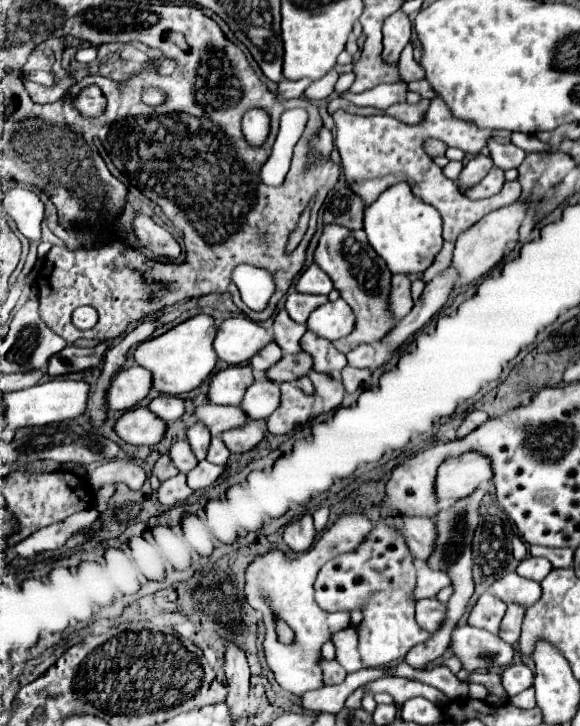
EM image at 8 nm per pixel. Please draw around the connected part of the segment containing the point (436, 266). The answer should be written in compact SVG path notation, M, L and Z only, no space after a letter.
M444 242L442 250L437 254L432 265L427 268L422 274L422 280L425 283L430 282L437 274L442 272L450 266L452 254L454 250L454 243Z

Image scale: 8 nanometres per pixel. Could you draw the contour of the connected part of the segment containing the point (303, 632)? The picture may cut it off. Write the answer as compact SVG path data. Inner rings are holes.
M342 514L332 528L324 530L324 534L314 542L310 550L298 556L286 556L282 552L268 552L256 558L246 570L246 600L252 608L264 614L266 624L266 640L264 640L264 654L268 668L272 670L276 682L292 692L302 696L308 690L318 690L324 686L322 682L322 668L320 668L320 648L330 636L342 628L348 628L348 612L344 614L330 614L322 612L314 600L314 580L324 562L330 558L352 552L370 532L372 522L366 514ZM276 620L284 620L294 632L294 644L278 644L276 634Z

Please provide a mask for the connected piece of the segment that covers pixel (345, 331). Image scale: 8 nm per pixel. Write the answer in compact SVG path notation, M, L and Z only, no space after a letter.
M338 298L336 302L326 302L316 308L308 318L308 328L326 340L340 340L352 332L356 324L356 316L352 308Z

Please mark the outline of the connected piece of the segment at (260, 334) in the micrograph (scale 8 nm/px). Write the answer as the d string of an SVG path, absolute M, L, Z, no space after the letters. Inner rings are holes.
M236 316L222 322L218 328L214 350L220 360L228 364L242 364L248 362L264 344L272 342L272 334L262 328L258 322Z

